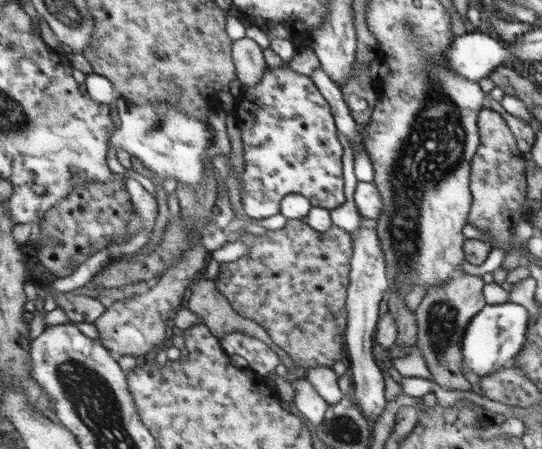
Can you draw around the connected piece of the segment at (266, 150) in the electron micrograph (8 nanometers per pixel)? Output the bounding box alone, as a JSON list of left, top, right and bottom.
[232,66,346,219]

